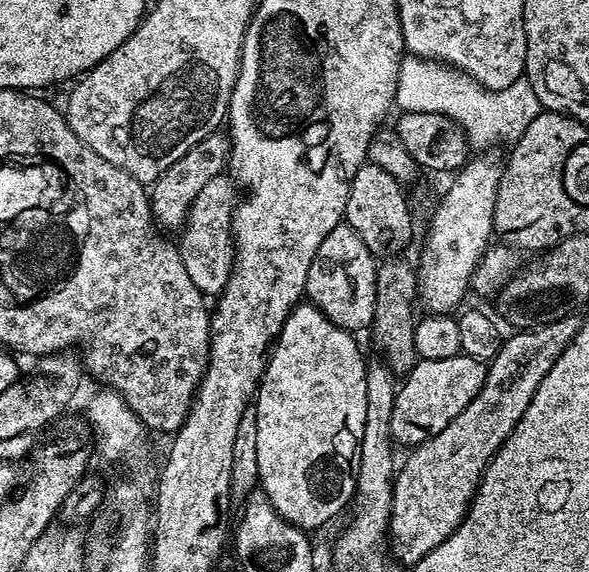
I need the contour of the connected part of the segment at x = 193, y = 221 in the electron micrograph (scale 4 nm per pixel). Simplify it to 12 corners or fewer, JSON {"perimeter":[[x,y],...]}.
{"perimeter":[[211,176],[179,249],[191,284],[216,296],[233,271],[239,187]]}

